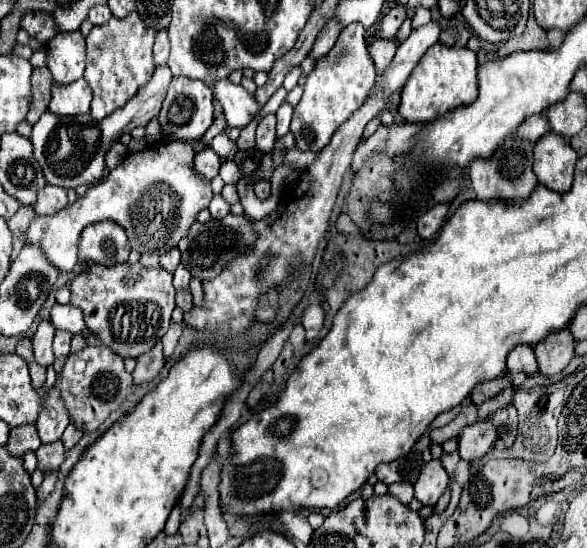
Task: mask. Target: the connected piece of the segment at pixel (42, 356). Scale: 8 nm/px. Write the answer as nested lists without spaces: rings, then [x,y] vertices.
[[[40,321],[32,343],[34,343],[34,359],[44,365],[50,367],[54,363],[54,353],[52,353],[52,339],[54,339],[54,325],[50,321]]]

